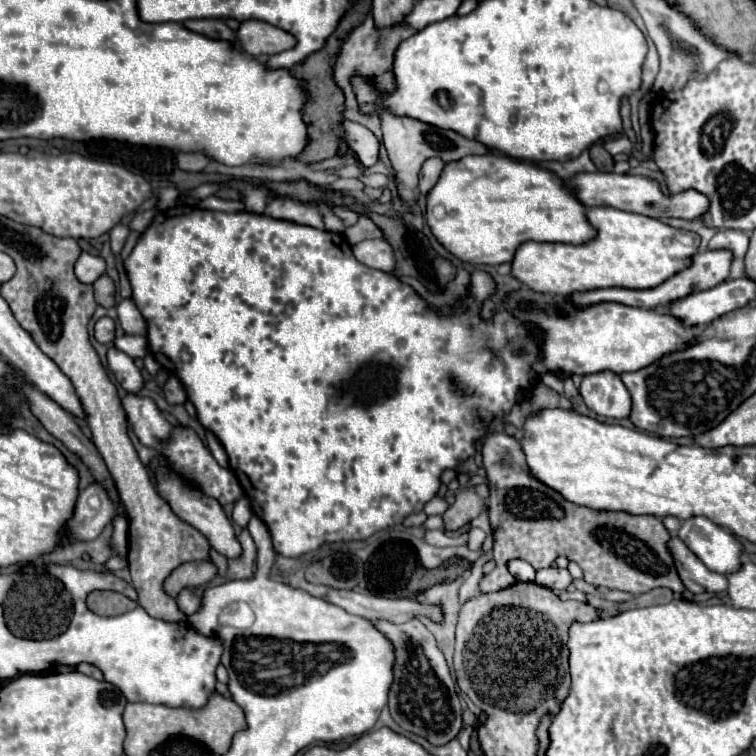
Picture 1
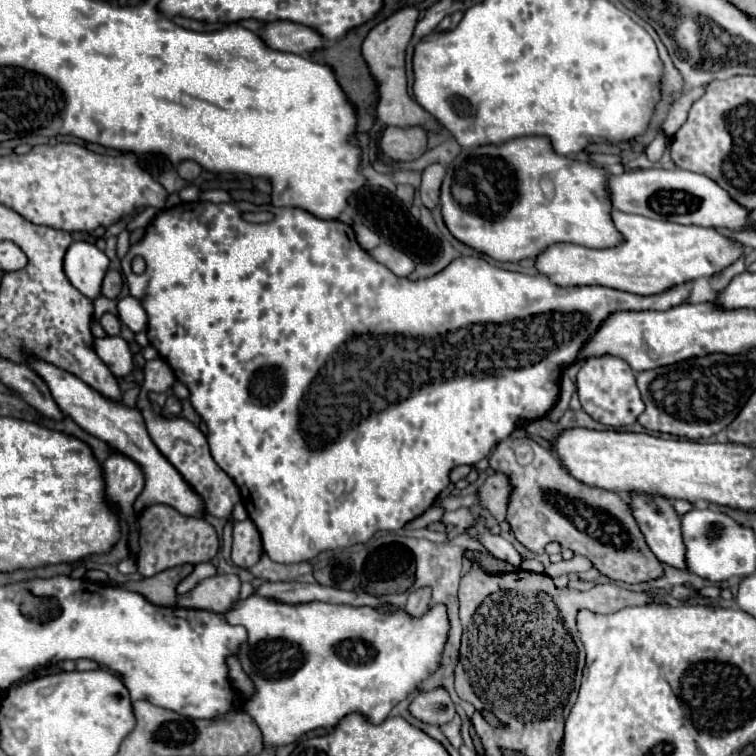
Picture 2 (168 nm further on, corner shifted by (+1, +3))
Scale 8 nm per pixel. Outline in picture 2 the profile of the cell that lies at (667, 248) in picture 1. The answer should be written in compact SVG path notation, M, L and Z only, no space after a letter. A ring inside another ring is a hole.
M613 209L613 221L615 221L615 227L623 233L625 243L621 243L613 249L587 249L587 247L579 247L573 243L551 245L545 253L541 253L537 257L537 265L535 265L537 271L547 275L551 281L555 281L557 285L563 285L563 287L603 285L603 287L611 287L611 289L629 291L635 295L657 295L675 285L683 285L683 283L699 279L699 277L713 277L745 255L745 247L741 243L719 233L717 229L705 229L705 227L697 227L697 225L675 225L669 221L655 221L655 219L649 219L643 215L619 213L617 209Z

